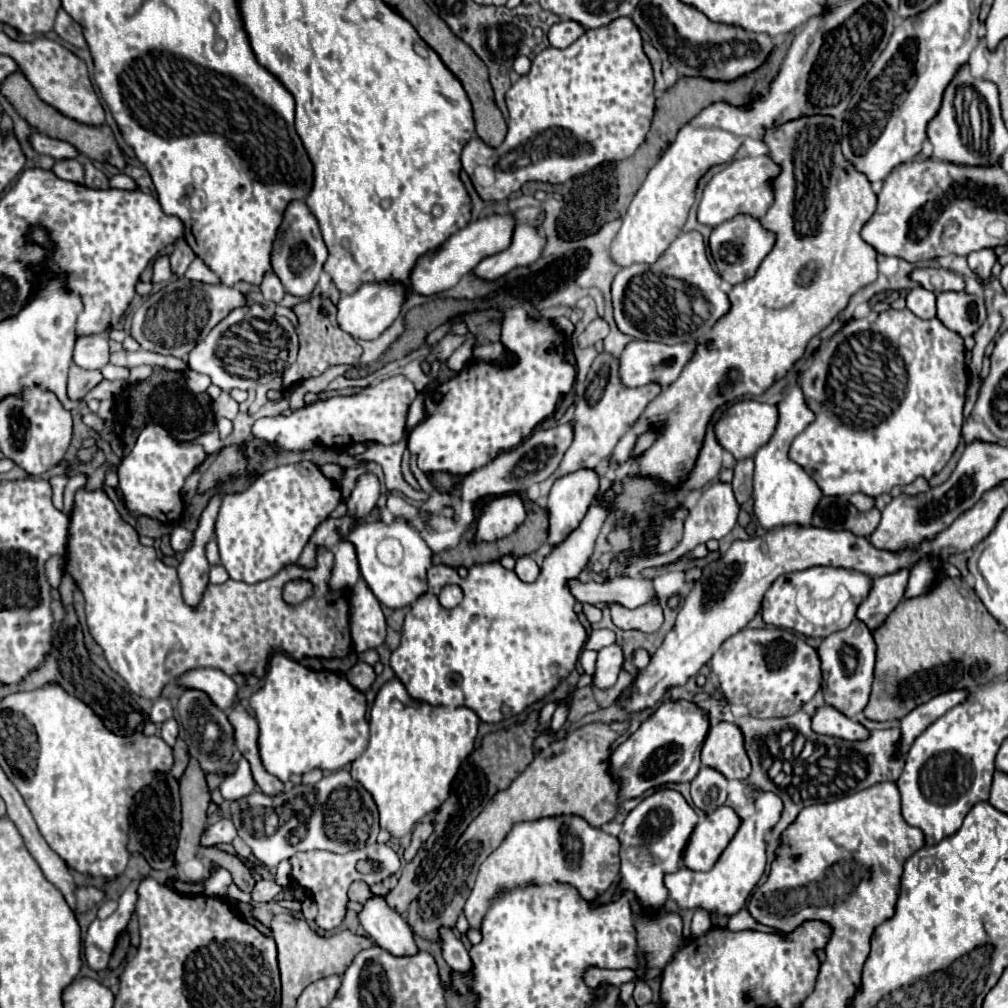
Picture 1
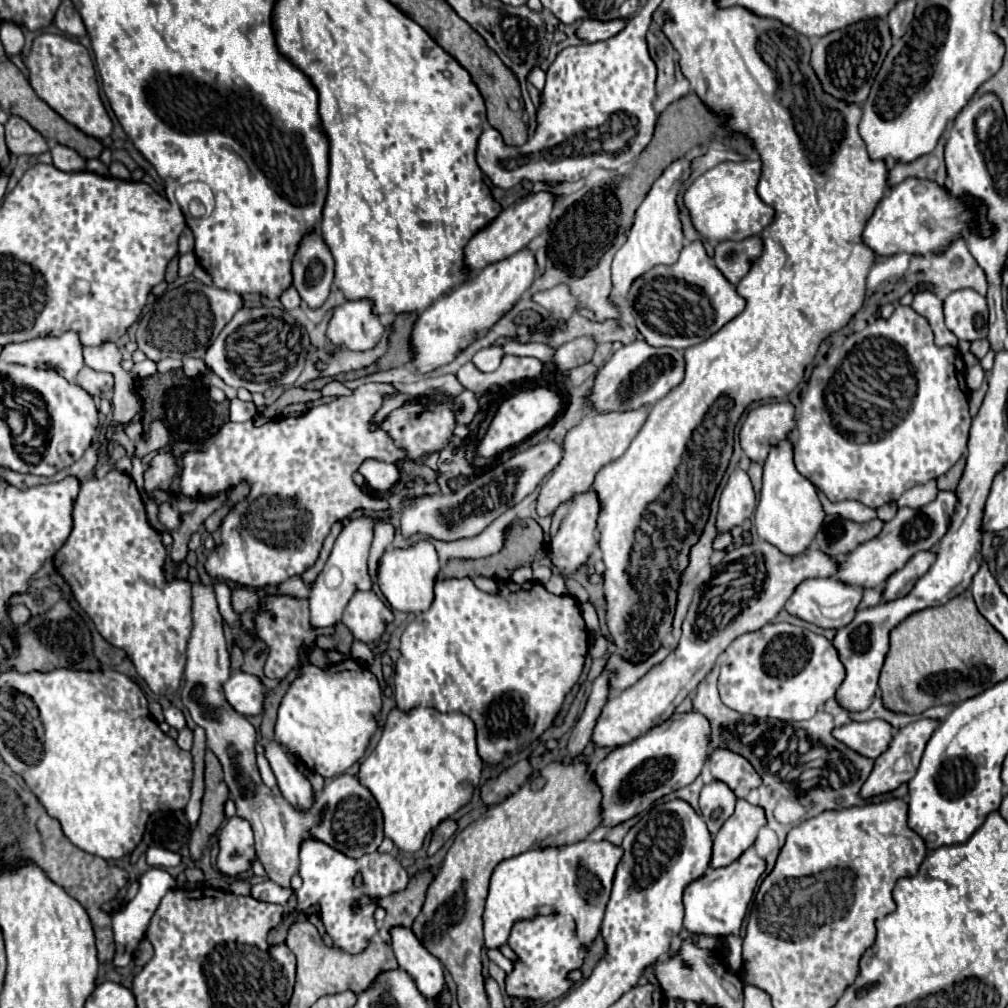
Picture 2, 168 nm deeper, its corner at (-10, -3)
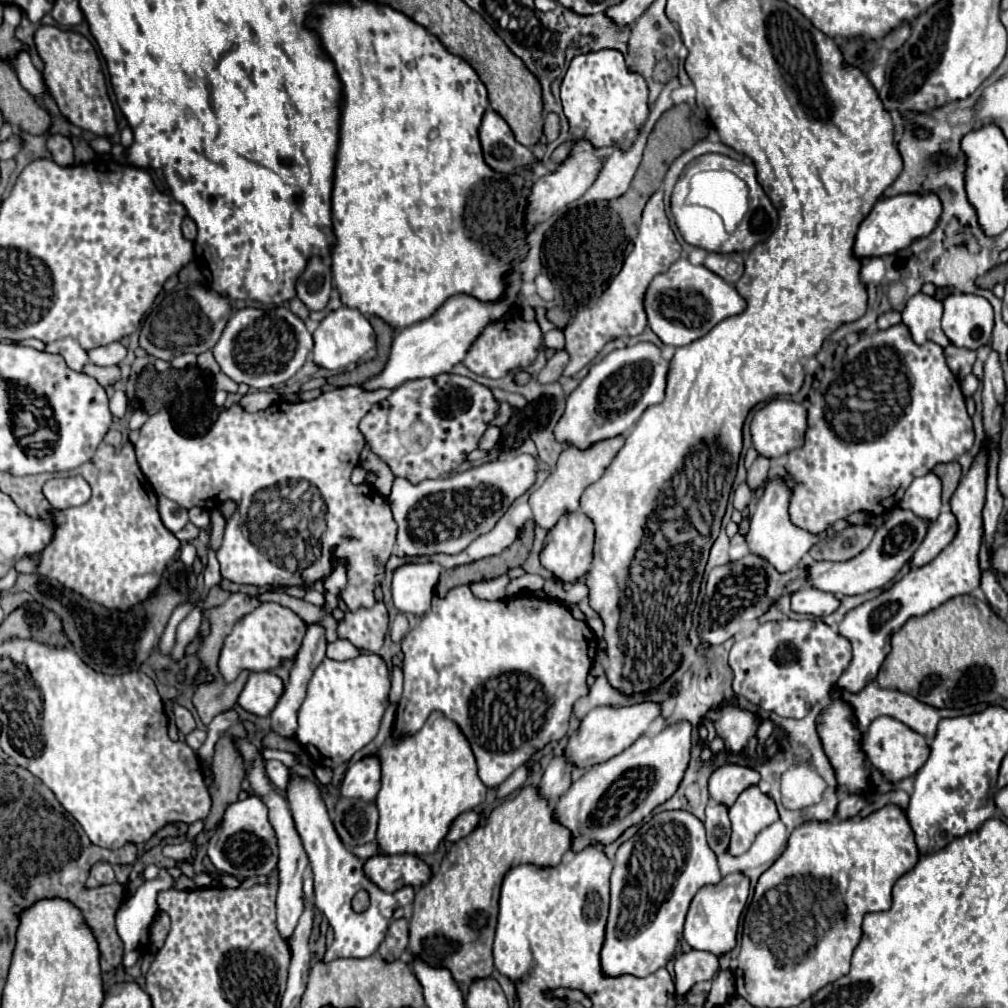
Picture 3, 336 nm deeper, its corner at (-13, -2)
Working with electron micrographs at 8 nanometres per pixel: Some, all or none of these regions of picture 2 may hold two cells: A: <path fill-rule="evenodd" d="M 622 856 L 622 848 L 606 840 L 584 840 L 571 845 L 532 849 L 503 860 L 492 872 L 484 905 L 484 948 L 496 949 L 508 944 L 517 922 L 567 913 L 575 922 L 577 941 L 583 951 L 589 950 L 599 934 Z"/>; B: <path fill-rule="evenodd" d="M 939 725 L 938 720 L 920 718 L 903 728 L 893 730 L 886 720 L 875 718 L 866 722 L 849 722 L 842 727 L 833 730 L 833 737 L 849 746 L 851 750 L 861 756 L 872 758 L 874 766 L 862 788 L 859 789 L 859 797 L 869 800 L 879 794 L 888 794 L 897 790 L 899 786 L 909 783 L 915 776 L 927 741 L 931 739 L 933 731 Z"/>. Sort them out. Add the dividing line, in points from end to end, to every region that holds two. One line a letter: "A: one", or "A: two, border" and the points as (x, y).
A: one
B: two, border (893, 730), (887, 749), (874, 760)

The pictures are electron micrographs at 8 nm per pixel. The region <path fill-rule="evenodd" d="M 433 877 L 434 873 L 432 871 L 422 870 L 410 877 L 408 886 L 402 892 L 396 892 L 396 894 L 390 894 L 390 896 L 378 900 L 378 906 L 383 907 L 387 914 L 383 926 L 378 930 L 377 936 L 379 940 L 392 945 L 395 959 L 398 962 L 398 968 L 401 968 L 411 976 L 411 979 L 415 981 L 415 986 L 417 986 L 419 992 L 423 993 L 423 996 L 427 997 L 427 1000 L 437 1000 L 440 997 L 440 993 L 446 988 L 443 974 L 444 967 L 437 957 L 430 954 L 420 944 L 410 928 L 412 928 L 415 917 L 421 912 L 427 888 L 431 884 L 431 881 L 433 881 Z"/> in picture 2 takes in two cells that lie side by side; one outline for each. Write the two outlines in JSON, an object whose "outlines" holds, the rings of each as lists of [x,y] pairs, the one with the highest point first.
{"outlines":[[[[422,870],[410,877],[408,886],[402,892],[378,900],[378,906],[383,907],[387,913],[383,926],[377,933],[379,940],[392,945],[391,929],[398,926],[412,928],[415,917],[421,912],[427,888],[433,881],[433,877],[432,871]]],[[[398,926],[390,934],[398,968],[411,976],[427,1000],[437,1000],[446,988],[441,962],[420,944],[410,928]]]]}

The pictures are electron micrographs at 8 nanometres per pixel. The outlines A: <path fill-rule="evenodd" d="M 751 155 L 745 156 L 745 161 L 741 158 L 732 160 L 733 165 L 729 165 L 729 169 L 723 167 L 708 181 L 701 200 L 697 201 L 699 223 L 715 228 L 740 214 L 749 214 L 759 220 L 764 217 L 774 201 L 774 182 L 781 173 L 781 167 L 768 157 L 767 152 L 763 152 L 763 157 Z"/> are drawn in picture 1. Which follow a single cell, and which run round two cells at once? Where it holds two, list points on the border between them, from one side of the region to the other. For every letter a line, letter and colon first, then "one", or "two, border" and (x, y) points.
A: one

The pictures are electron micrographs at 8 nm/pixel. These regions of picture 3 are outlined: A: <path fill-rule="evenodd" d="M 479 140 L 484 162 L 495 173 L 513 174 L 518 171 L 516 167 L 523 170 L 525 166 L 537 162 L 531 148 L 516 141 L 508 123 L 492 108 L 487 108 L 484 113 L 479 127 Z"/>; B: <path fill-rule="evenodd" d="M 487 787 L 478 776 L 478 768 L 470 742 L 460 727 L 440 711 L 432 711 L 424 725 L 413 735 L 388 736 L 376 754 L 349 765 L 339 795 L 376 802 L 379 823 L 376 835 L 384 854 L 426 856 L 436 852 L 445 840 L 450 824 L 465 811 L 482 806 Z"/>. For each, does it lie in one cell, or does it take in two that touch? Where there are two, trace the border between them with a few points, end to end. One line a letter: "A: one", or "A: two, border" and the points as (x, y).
A: one
B: two, border (372, 756), (378, 761), (380, 769), (380, 785), (375, 795), (375, 801)

